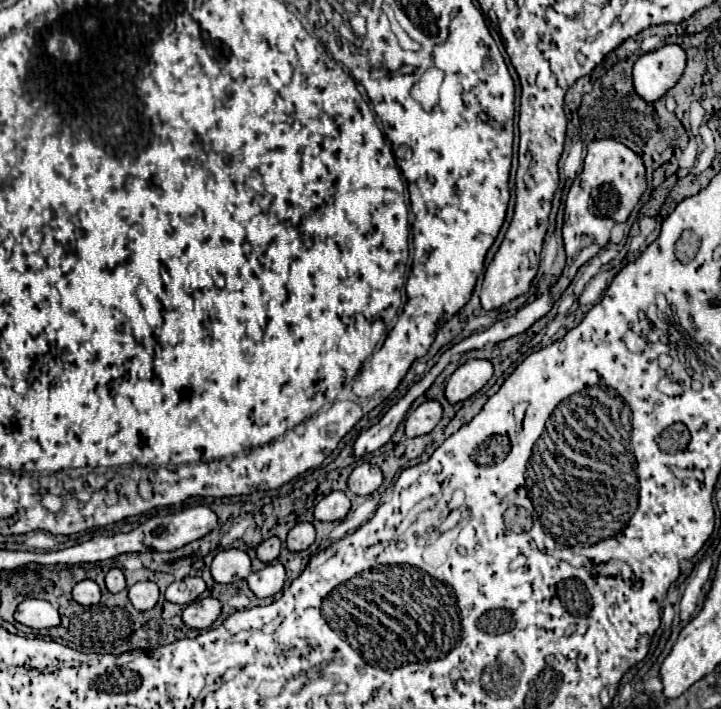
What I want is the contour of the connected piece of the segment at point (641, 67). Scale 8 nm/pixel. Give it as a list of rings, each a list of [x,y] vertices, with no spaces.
[[[664,45],[642,55],[634,63],[634,87],[642,99],[654,103],[676,85],[686,67],[686,53],[680,45]]]

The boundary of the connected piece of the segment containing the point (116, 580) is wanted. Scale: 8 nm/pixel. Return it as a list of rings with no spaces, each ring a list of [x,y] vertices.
[[[110,569],[106,575],[106,587],[112,593],[120,593],[122,589],[126,589],[126,579],[124,573],[120,569]]]

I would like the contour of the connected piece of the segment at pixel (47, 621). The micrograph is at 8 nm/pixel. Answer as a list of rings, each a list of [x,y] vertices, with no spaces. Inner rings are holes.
[[[42,599],[22,601],[14,613],[14,619],[32,629],[50,629],[60,625],[58,609]]]

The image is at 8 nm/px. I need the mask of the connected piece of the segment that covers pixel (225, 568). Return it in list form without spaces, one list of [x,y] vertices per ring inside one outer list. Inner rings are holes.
[[[226,549],[220,551],[212,565],[210,565],[212,577],[216,583],[236,583],[240,579],[246,579],[252,569],[250,569],[250,557],[242,549]]]

